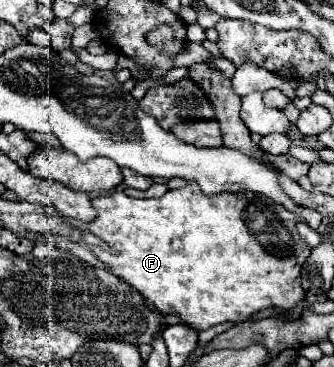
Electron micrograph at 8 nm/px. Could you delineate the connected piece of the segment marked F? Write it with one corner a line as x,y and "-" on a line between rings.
197,183
167,191
159,199
135,199
123,191
113,191
93,199
93,207
99,215
93,223
85,225
85,229
115,249
115,257
103,257
115,275
123,277
165,315
173,313
195,331
205,331
219,323
247,321
263,309
293,309
305,297
301,287
301,261
309,257
309,247
297,233
301,217
293,215
293,223
281,219
289,229
289,243
261,245
245,223
249,205
251,201
245,193
219,193
207,197

